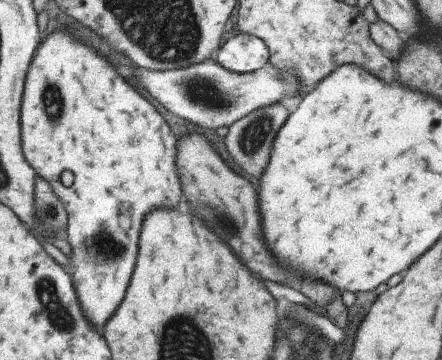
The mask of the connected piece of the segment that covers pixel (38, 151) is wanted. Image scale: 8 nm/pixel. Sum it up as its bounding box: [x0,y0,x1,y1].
[20,28,181,328]

